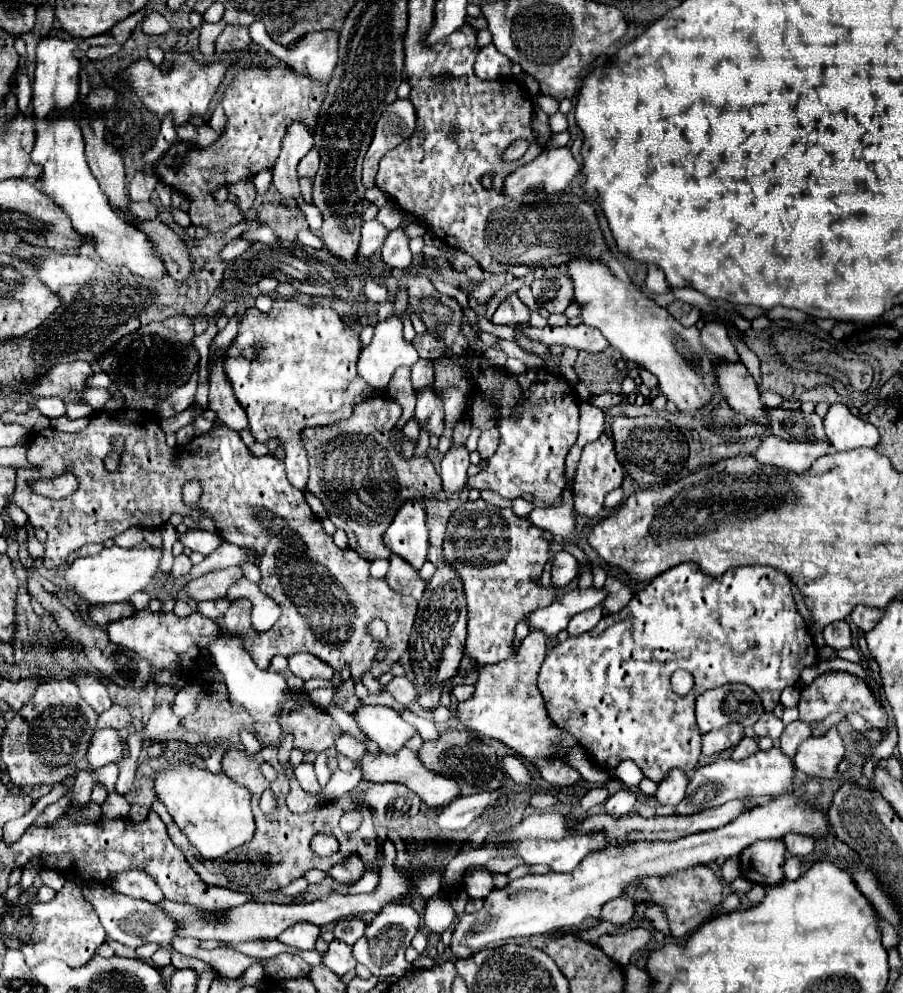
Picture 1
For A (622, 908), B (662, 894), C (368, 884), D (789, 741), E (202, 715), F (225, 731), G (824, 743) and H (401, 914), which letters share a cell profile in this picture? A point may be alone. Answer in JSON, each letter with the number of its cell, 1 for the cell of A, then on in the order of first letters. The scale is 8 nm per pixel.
{"A":1,"B":2,"C":3,"D":4,"E":5,"F":5,"G":6,"H":7}

